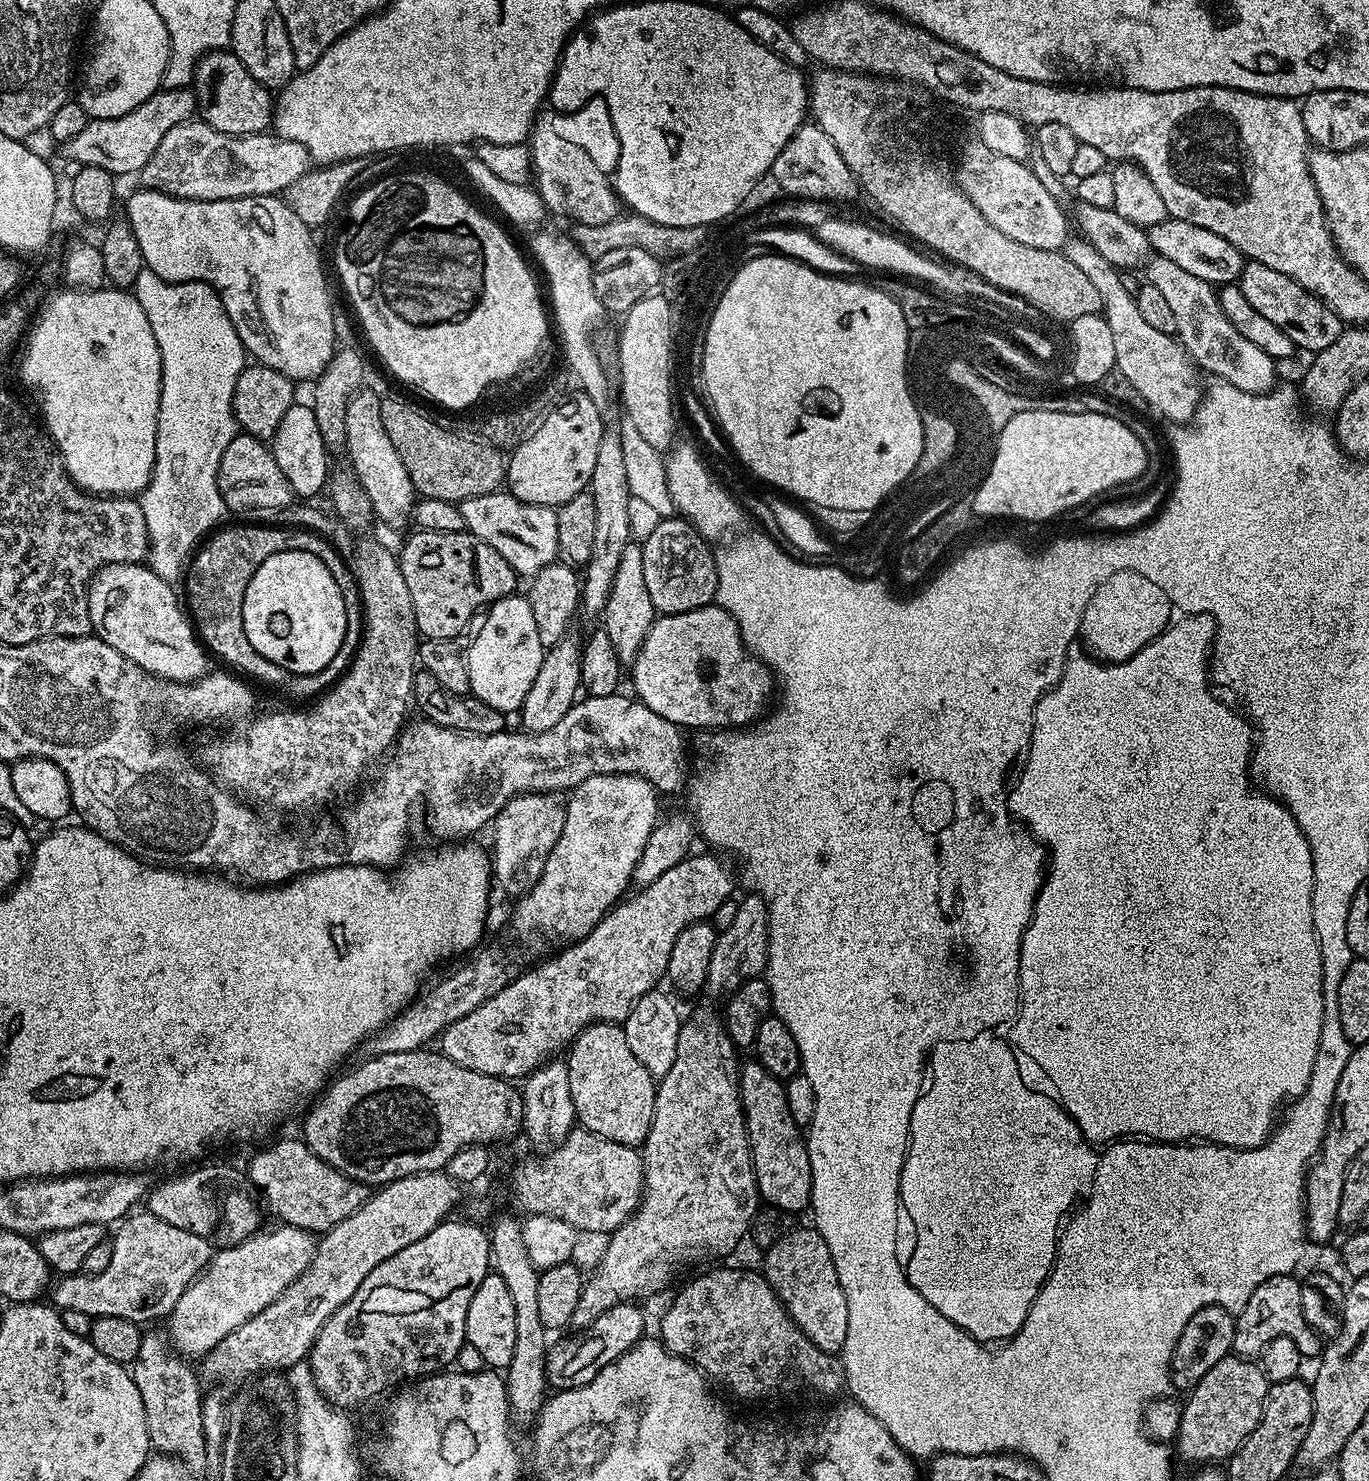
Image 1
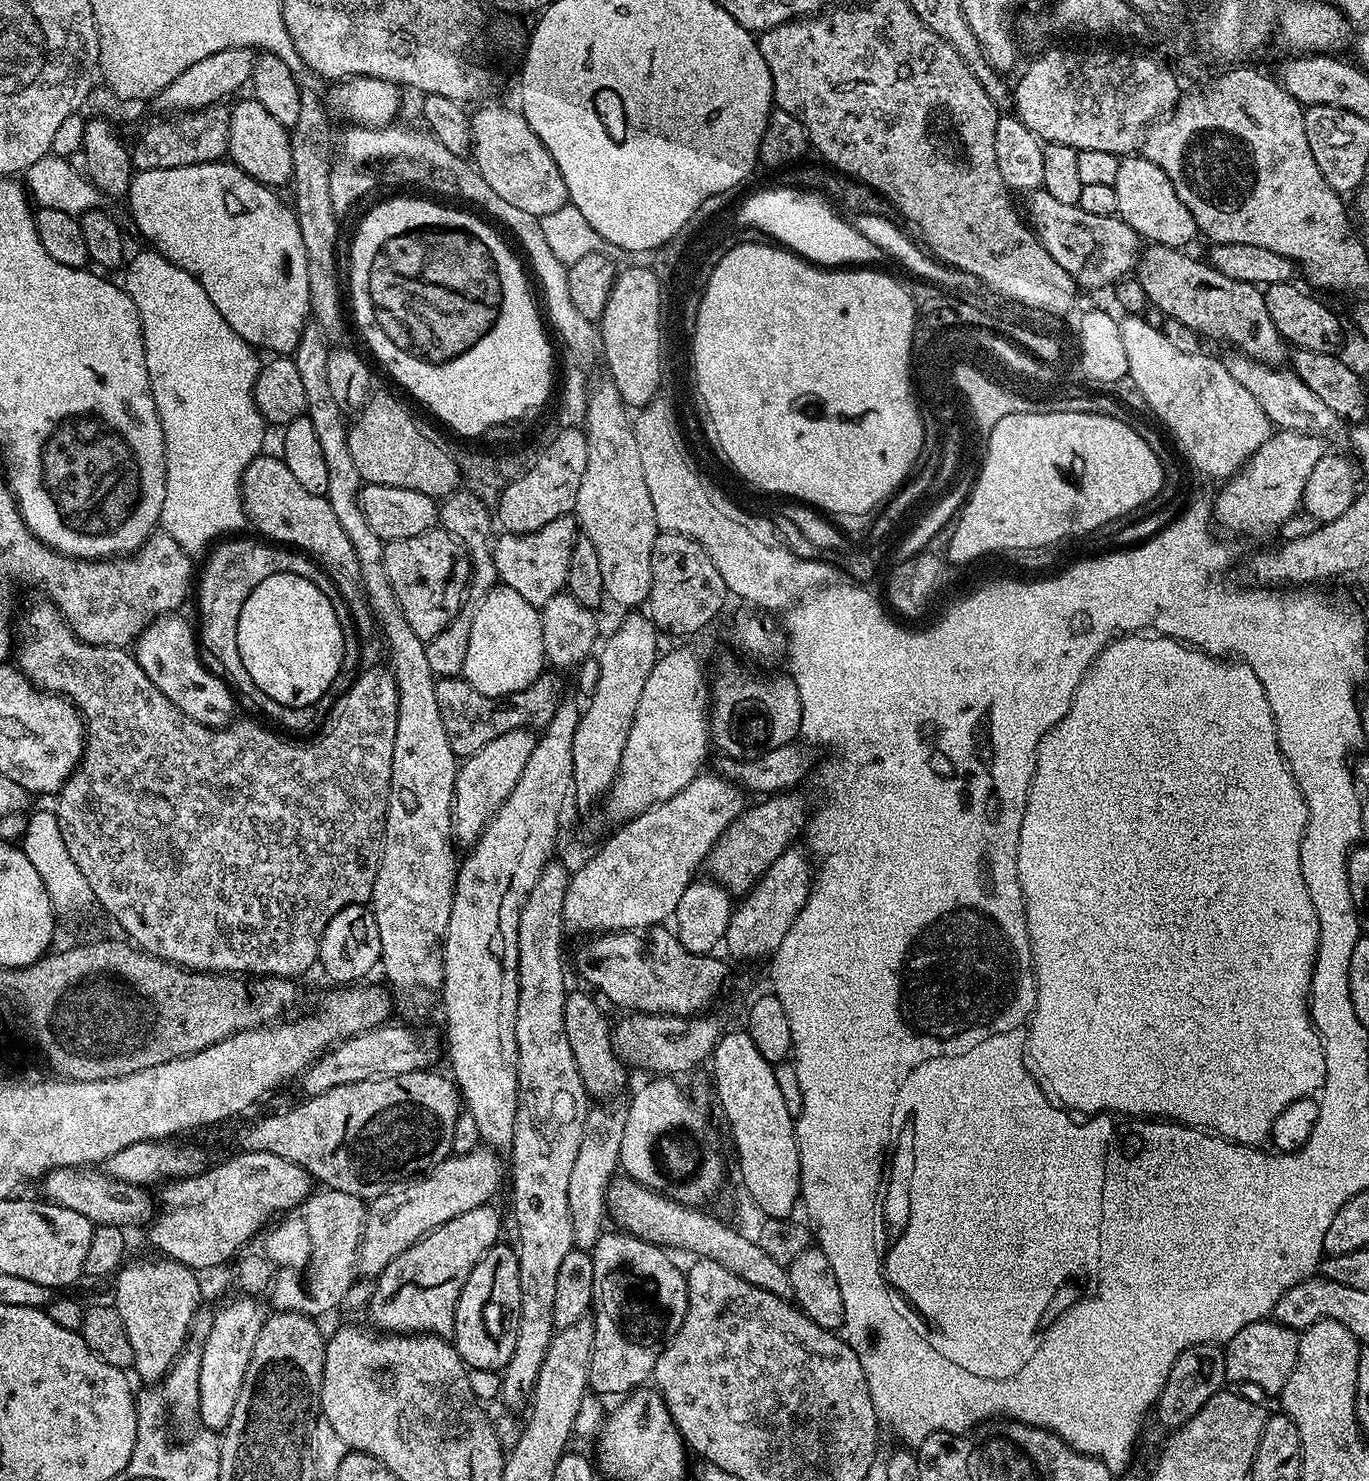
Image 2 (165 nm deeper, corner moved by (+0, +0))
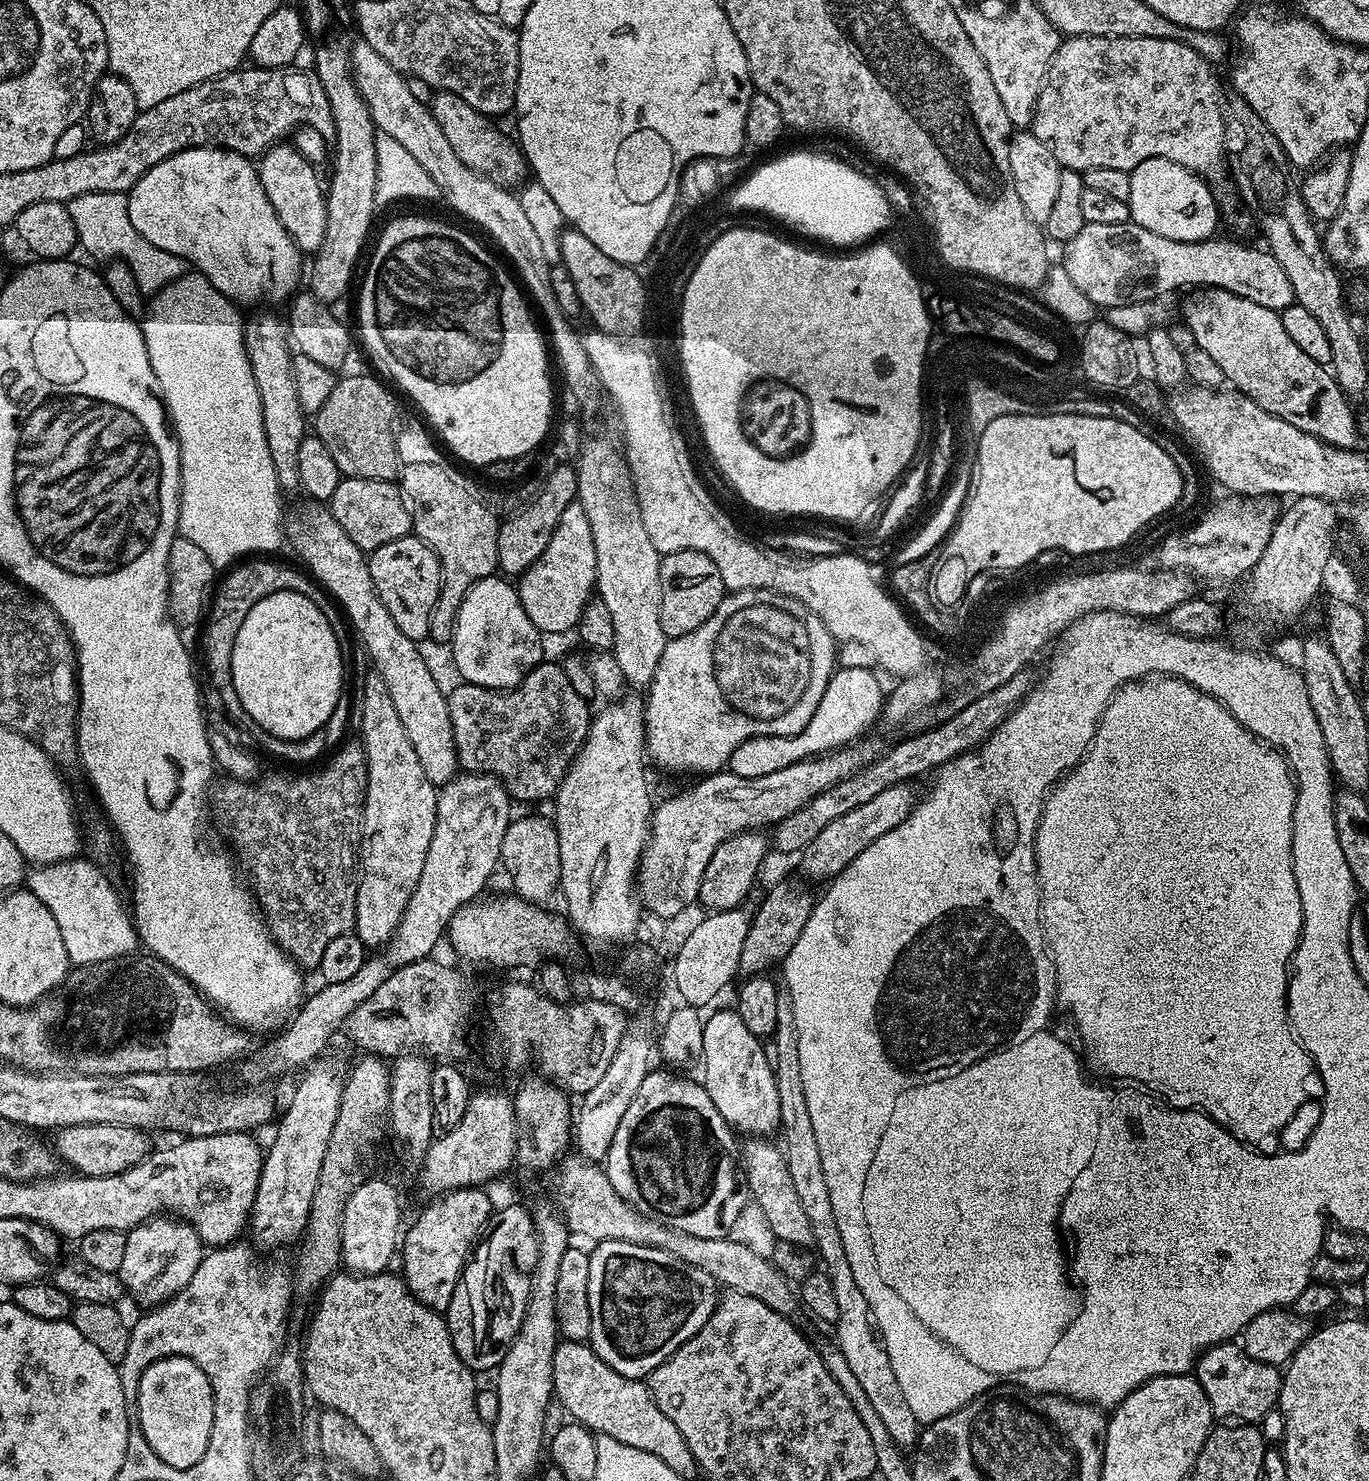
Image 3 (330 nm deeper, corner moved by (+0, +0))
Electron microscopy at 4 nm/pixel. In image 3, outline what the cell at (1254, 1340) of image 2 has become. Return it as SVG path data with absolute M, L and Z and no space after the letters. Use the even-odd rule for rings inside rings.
M1236 1342L1216 1344L1202 1352L1196 1361L1194 1375L1210 1402L1213 1417L1229 1416L1232 1422L1260 1422L1256 1420L1279 1405L1284 1381L1277 1365L1255 1361Z

